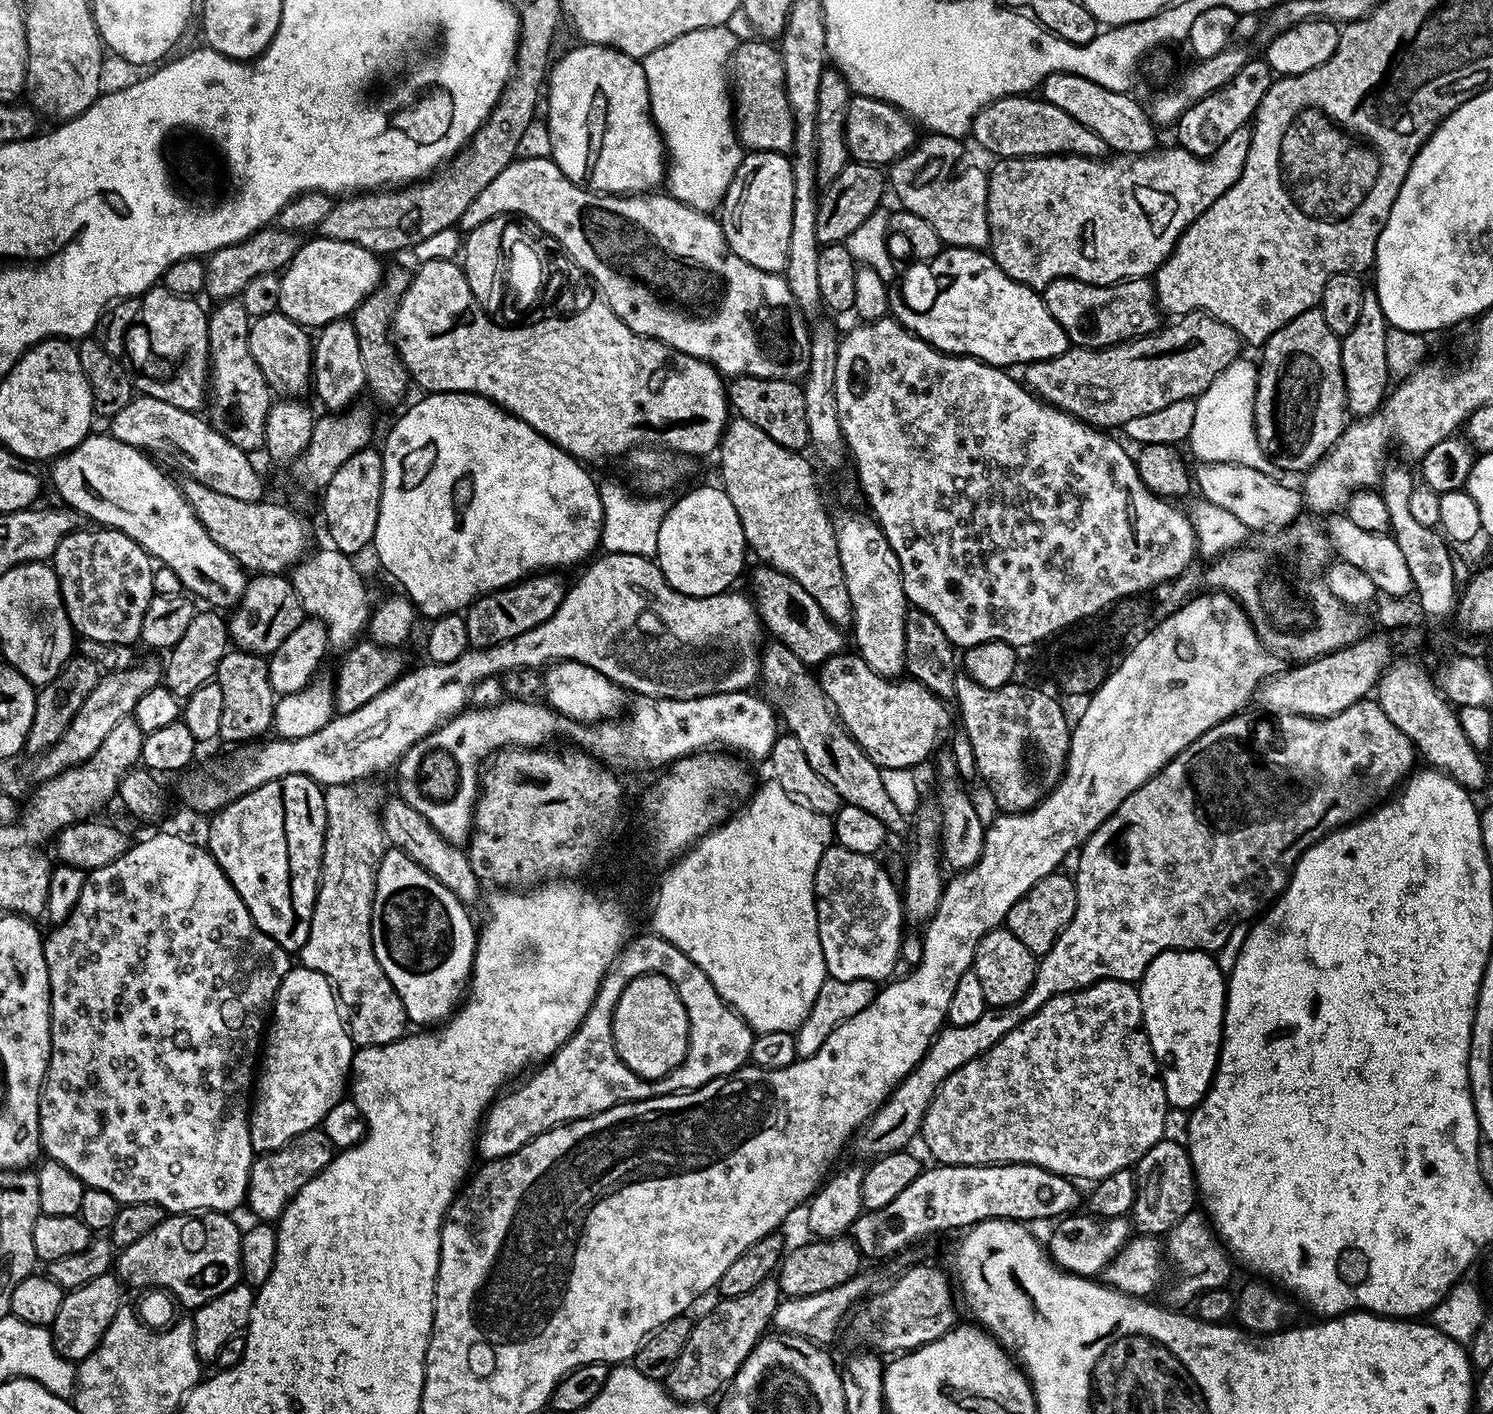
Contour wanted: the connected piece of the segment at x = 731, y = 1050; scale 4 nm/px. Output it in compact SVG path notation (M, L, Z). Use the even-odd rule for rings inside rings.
M638 936L625 947L619 960L604 975L598 994L577 1032L551 1060L543 1061L531 1073L533 1076L529 1080L521 1079L512 1086L517 1088L509 1087L493 1100L478 1133L478 1152L481 1157L484 1155L485 1161L500 1160L503 1156L514 1154L538 1134L560 1124L597 1116L615 1104L649 1100L652 1096L671 1096L673 1092L700 1088L720 1076L739 1073L743 1069L740 1067L749 1063L754 1035L752 1027L722 999L718 990L714 990L704 971L694 966L682 950L660 936ZM648 973L664 975L673 983L689 1015L689 1044L684 1061L664 1077L653 1080L639 1077L623 1064L615 1049L614 1031L611 1030L612 1015L619 996L632 979Z

